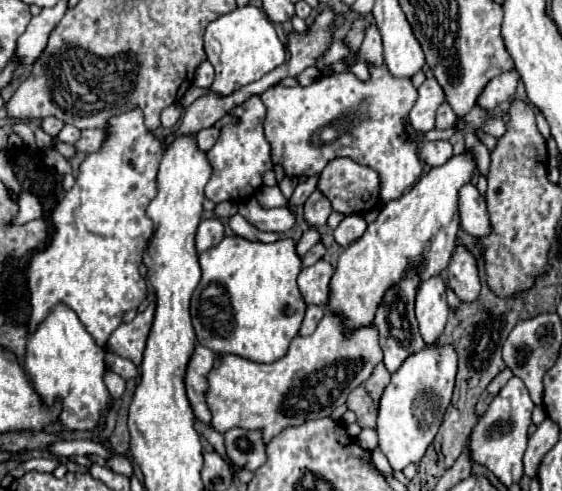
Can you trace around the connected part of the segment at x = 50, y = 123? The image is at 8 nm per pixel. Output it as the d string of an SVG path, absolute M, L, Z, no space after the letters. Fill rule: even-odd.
M47 117L42 119L40 127L52 137L57 136L61 128L63 128L64 122L55 117Z

